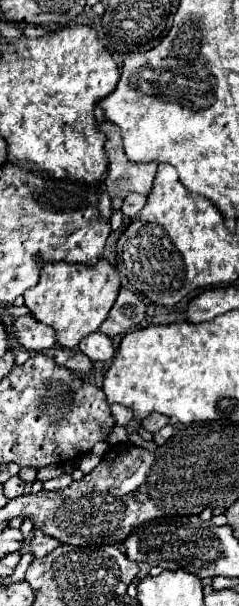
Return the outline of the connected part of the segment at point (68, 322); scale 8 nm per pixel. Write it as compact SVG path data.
M99 259L97 265L79 265L79 263L49 263L41 269L39 283L23 293L25 305L31 309L33 317L45 325L51 325L57 331L57 343L61 347L77 347L79 341L105 321L109 309L113 307L119 293L119 273L107 259Z

